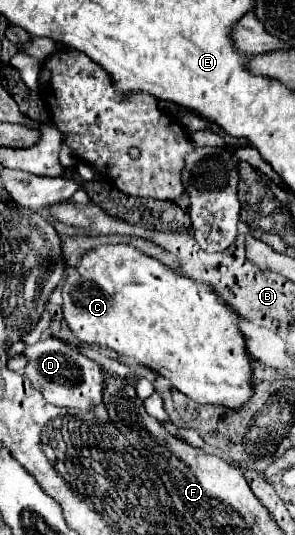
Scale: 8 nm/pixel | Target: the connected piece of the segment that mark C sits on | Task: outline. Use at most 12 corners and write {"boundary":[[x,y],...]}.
{"boundary":[[103,244],[63,284],[81,344],[241,410],[251,356],[213,286]]}

